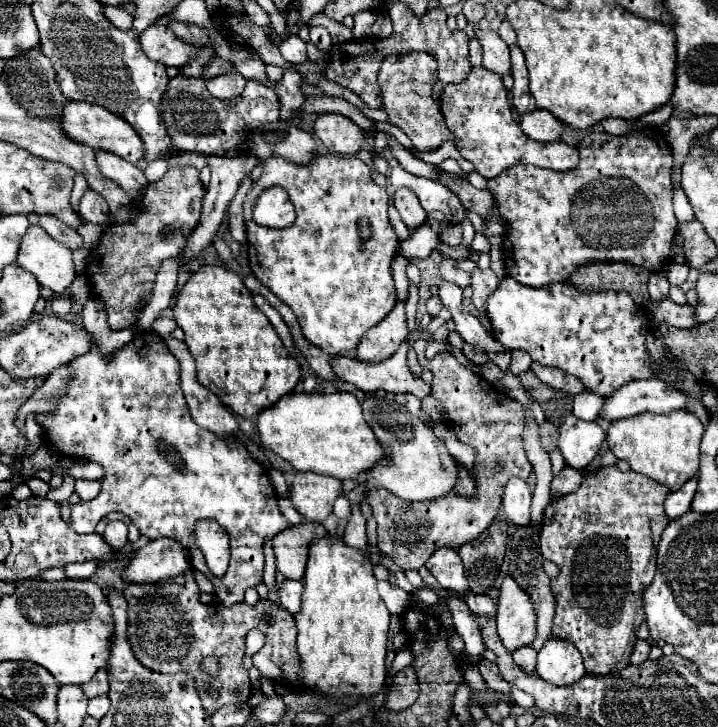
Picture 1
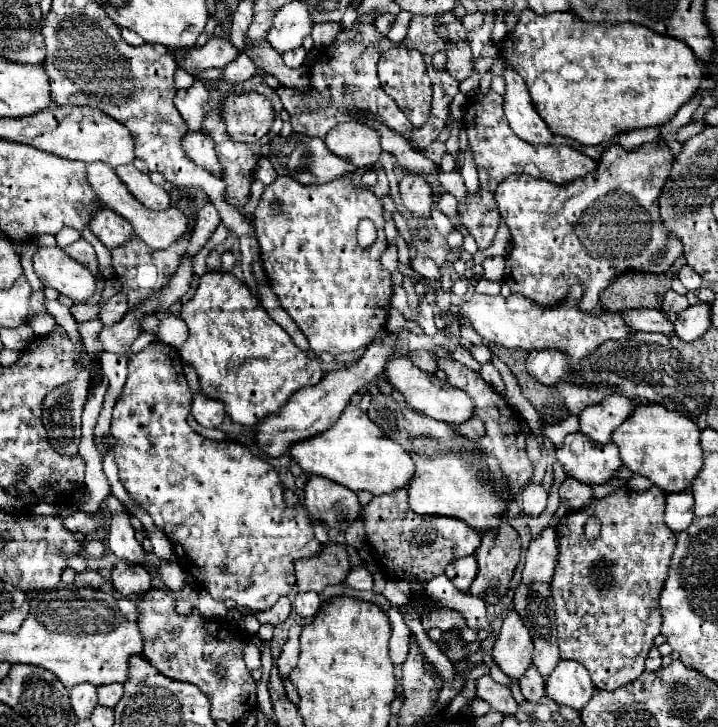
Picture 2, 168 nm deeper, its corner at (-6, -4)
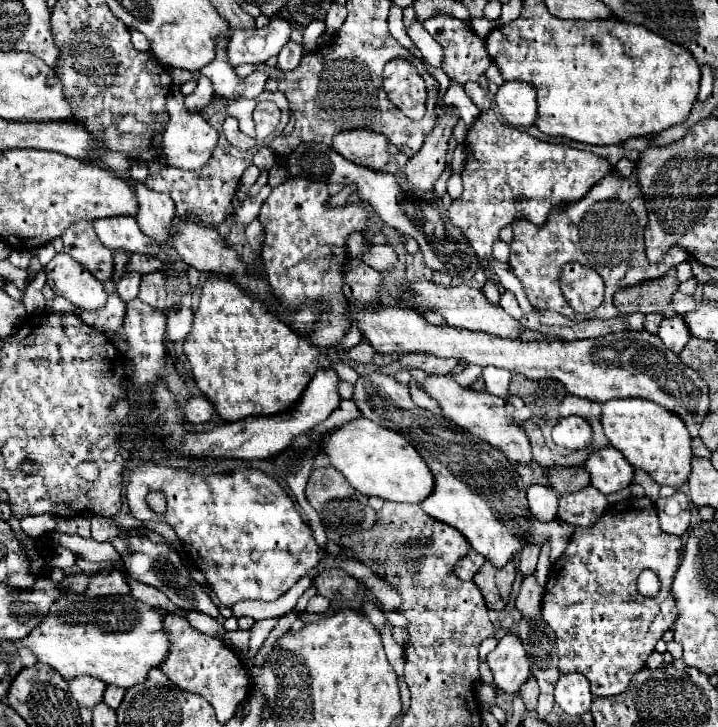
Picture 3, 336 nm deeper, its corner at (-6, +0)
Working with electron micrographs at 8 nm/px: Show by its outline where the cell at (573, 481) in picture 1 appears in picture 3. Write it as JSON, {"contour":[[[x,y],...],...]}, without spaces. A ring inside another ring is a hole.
{"contour":[[[584,486],[578,492],[562,494],[558,520],[572,526],[590,526],[602,516],[606,506],[608,500],[602,492],[598,492],[594,486]]]}

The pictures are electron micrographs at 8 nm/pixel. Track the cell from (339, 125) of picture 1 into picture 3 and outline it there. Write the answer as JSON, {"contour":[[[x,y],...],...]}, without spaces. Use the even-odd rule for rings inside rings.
{"contour":[[[364,128],[342,130],[340,134],[334,134],[332,148],[338,154],[346,156],[350,162],[372,170],[380,170],[390,158],[388,138]]]}

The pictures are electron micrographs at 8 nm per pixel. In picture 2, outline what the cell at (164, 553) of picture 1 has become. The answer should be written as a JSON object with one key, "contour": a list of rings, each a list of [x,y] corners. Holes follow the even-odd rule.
{"contour":[[[118,560],[112,566],[112,586],[122,596],[146,592],[146,590],[150,590],[150,582],[152,582],[152,576],[142,566],[126,564],[124,560]]]}

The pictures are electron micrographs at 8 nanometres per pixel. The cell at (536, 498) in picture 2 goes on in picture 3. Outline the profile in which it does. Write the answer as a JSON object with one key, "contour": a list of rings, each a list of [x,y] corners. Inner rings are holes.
{"contour":[[[532,484],[526,490],[528,496],[528,508],[540,522],[552,522],[558,514],[558,496],[552,486],[544,484]]]}

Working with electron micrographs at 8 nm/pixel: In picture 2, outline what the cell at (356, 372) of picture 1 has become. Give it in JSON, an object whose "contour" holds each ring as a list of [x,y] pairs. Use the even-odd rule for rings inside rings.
{"contour":[[[392,358],[388,362],[386,374],[388,374],[388,382],[396,390],[400,390],[404,394],[406,402],[414,410],[418,410],[418,412],[422,412],[422,414],[426,414],[426,416],[430,416],[430,418],[434,418],[438,422],[446,422],[446,424],[452,424],[452,426],[460,426],[462,422],[466,422],[466,420],[470,420],[474,416],[474,402],[470,400],[470,396],[466,392],[450,386],[448,382],[438,380],[434,374],[422,372],[420,368],[416,368],[412,364],[410,358]]]}

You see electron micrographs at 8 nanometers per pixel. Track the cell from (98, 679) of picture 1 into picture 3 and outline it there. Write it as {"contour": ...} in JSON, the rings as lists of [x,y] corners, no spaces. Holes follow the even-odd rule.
{"contour":[[[108,684],[106,686],[106,690],[104,690],[104,702],[110,706],[110,708],[118,708],[120,706],[120,702],[122,702],[122,698],[124,698],[124,688],[120,688],[120,686],[112,686],[112,684]]]}

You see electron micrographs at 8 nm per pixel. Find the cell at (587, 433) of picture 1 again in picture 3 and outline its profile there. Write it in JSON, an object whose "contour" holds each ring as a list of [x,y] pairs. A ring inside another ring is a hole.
{"contour":[[[612,446],[590,452],[582,468],[590,474],[590,484],[602,494],[622,490],[632,482],[634,474],[634,468],[626,462],[624,454]]]}

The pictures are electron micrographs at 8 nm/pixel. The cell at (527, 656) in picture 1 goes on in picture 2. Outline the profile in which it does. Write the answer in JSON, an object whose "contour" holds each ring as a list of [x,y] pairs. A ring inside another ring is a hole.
{"contour":[[[530,666],[526,670],[526,674],[518,680],[518,684],[520,684],[520,690],[528,702],[538,702],[544,696],[544,682],[534,666]]]}

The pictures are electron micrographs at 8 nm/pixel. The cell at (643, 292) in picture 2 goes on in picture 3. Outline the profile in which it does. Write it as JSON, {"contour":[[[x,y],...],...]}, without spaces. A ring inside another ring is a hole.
{"contour":[[[668,272],[662,278],[622,288],[620,292],[614,294],[614,304],[622,314],[662,312],[666,318],[670,318],[676,312],[664,312],[664,308],[670,304],[670,298],[676,290],[678,290],[676,274]]]}

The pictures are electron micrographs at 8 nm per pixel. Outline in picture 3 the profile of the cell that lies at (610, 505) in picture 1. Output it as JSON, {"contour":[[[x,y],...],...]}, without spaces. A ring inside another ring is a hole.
{"contour":[[[646,496],[630,498],[610,506],[590,528],[576,526],[566,552],[554,562],[550,570],[542,600],[542,620],[548,622],[556,634],[560,672],[582,672],[590,680],[594,696],[622,694],[628,688],[632,676],[644,668],[656,642],[666,630],[672,628],[674,618],[678,616],[670,586],[680,564],[680,554],[682,540],[678,536],[666,534],[660,528],[656,506]],[[644,568],[650,568],[660,576],[662,588],[654,598],[644,598],[636,590],[636,578]]]}

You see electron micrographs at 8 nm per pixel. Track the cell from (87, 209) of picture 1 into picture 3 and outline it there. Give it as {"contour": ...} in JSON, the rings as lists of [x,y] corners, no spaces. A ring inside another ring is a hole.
{"contour":[[[132,216],[100,218],[92,222],[96,236],[110,250],[126,250],[132,254],[158,254],[160,246],[146,236]]]}

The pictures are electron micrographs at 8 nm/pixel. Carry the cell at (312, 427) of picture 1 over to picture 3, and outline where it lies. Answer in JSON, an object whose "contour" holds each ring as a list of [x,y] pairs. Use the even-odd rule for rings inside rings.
{"contour":[[[360,416],[350,420],[328,434],[322,436],[320,452],[326,454],[330,466],[344,474],[350,486],[366,496],[380,496],[394,502],[422,502],[434,486],[434,476],[430,474],[426,462],[414,450],[414,446],[394,430],[378,426],[376,422]]]}

